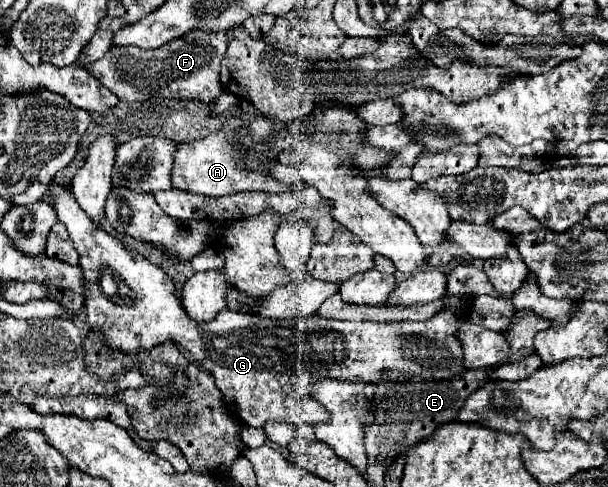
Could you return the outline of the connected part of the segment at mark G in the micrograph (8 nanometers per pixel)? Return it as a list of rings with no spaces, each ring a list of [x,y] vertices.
[[[60,185],[50,187],[56,203],[58,221],[66,225],[76,251],[80,253],[80,269],[84,273],[84,309],[90,329],[100,329],[104,333],[104,343],[108,347],[122,349],[126,353],[150,351],[152,347],[164,341],[180,343],[204,369],[208,369],[216,381],[216,387],[222,391],[222,399],[230,413],[240,419],[244,425],[262,427],[266,421],[284,421],[284,423],[326,423],[330,421],[326,409],[312,399],[312,385],[320,379],[340,379],[340,381],[366,381],[376,383],[384,369],[394,369],[400,373],[414,373],[426,379],[430,377],[454,377],[464,371],[462,349],[456,339],[456,329],[470,321],[470,303],[462,297],[454,297],[452,305],[458,309],[444,309],[424,323],[402,321],[402,323],[372,323],[372,321],[336,321],[322,319],[312,315],[308,319],[264,319],[252,313],[234,313],[220,311],[218,317],[210,323],[196,325],[184,311],[172,279],[162,273],[160,267],[146,261],[130,245],[122,243],[118,237],[108,235],[104,229],[94,229],[92,219],[74,205],[70,191]]]

